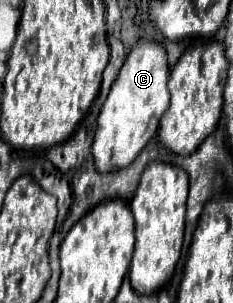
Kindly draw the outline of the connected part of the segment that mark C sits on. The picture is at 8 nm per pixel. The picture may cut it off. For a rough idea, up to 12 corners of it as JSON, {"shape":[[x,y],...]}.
{"shape":[[139,40],[97,118],[95,168],[127,168],[169,108],[165,48]]}

